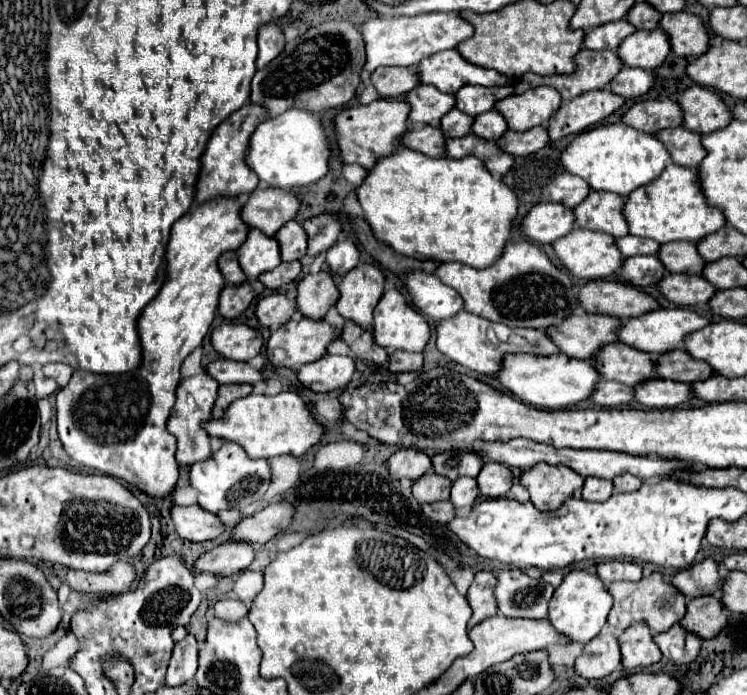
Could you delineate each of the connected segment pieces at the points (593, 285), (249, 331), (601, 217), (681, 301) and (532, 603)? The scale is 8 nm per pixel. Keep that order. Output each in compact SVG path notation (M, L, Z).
M591 280L579 292L579 302L585 312L607 314L615 318L633 318L657 310L659 302L639 288L615 280Z
M221 324L211 340L213 348L229 360L251 360L263 348L261 332L245 324Z
M591 192L575 208L575 226L601 230L615 238L627 236L627 220L623 216L625 198L615 192Z
M665 274L659 282L661 294L677 306L695 306L709 302L717 288L701 276L693 274Z
M499 570L495 600L499 612L507 618L547 618L547 604L553 594L553 586L541 578L531 578L523 570Z

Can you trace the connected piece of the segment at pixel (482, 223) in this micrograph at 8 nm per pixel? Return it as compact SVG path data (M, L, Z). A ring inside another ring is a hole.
M397 148L391 156L381 158L361 188L357 188L357 198L377 238L381 238L381 242L389 242L395 252L419 260L461 262L473 268L489 268L497 262L511 236L519 210L519 200L511 188L491 176L479 158L435 160L411 148Z

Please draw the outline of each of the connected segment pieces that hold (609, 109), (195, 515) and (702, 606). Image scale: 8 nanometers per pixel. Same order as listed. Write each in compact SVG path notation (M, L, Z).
M607 88L589 90L569 102L563 102L557 114L549 120L549 136L551 140L559 140L569 134L579 134L589 126L605 120L615 110L625 104L625 98L613 94Z
M199 504L175 506L171 514L173 514L173 524L177 528L177 534L185 540L205 542L225 532L225 524L219 520L219 516L203 510Z
M701 596L687 602L687 612L679 624L687 632L709 640L721 630L721 626L725 626L725 618L729 618L729 612L721 610L721 602L717 602L715 596Z

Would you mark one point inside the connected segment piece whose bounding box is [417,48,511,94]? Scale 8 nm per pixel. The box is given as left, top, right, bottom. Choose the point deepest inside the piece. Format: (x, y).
(448, 71)

